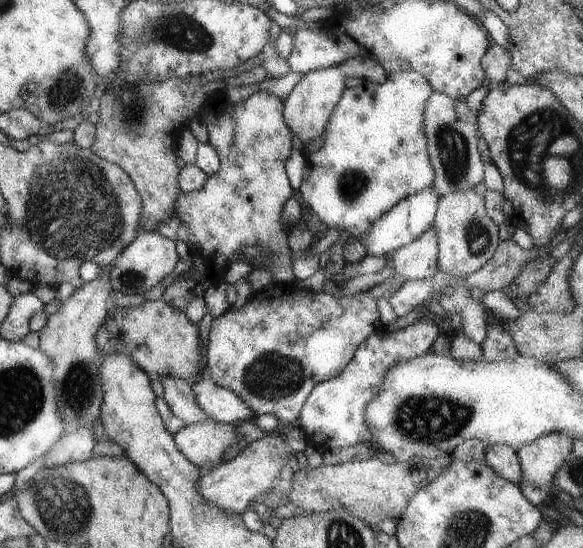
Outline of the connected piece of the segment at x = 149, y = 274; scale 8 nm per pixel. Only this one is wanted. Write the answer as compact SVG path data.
M154 231L139 232L130 244L122 248L122 252L118 252L118 256L110 264L108 280L110 280L112 291L124 295L146 294L152 286L158 284L164 276L168 276L174 270L174 266L178 262L174 243L173 240Z

